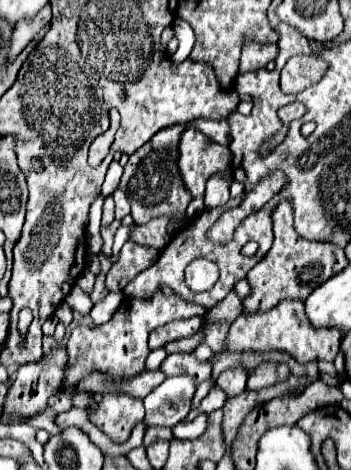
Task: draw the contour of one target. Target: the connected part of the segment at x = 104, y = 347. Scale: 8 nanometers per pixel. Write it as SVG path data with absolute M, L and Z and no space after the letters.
M157 292L149 300L137 300L137 298L125 298L119 306L119 310L113 314L113 318L101 326L87 328L87 326L77 326L69 340L67 340L67 354L69 354L69 368L67 368L67 388L61 390L59 394L49 398L49 406L55 412L65 412L71 408L71 388L79 378L83 378L91 370L101 370L107 372L109 376L135 376L143 370L145 358L149 354L147 338L149 332L171 322L177 318L191 318L197 314L205 314L203 306L189 304L181 300L177 294L165 296L163 292Z

